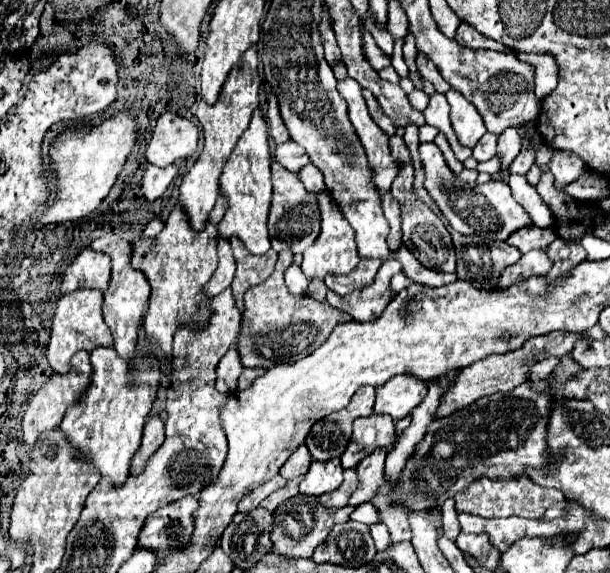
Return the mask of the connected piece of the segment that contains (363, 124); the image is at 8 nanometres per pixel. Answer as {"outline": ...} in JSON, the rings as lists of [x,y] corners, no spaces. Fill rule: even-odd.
{"outline":[[[345,77],[343,81],[339,81],[337,91],[347,101],[349,119],[353,121],[353,127],[357,129],[357,135],[365,145],[369,165],[375,171],[373,183],[379,187],[379,193],[383,195],[391,189],[391,183],[399,173],[399,161],[393,159],[389,149],[389,135],[385,135],[379,129],[379,125],[371,119],[357,81],[353,81],[351,77]]]}

